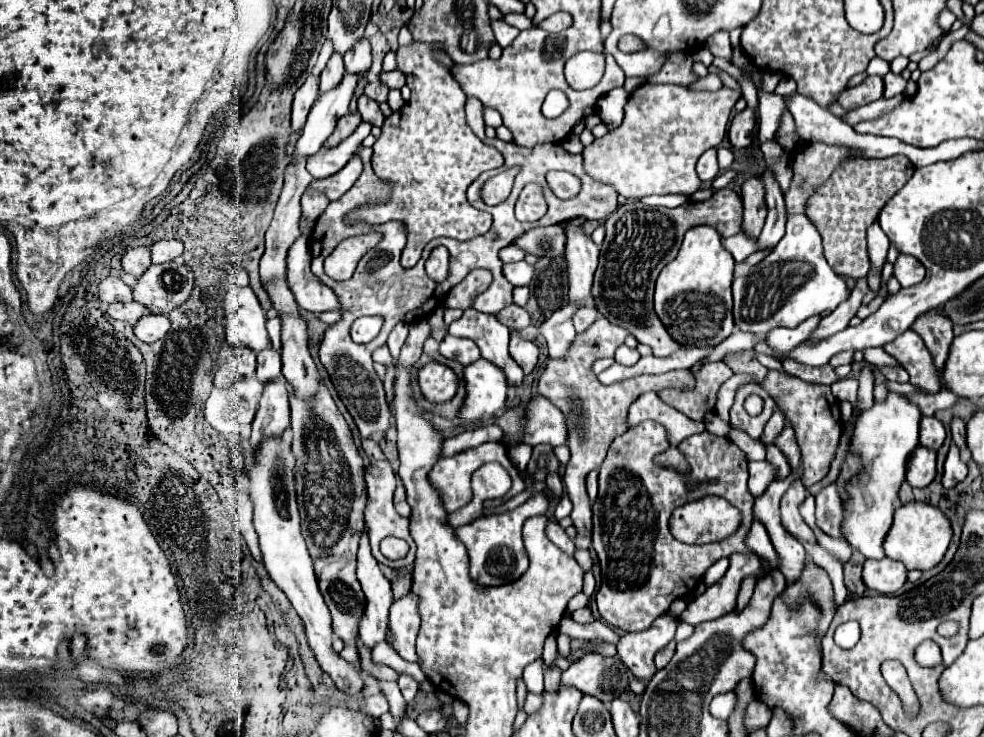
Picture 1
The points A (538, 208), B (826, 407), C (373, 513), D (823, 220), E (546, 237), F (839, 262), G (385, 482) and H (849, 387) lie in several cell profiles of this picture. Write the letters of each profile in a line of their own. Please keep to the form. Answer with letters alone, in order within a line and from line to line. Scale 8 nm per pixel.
A
B
C G
D F
E
H

